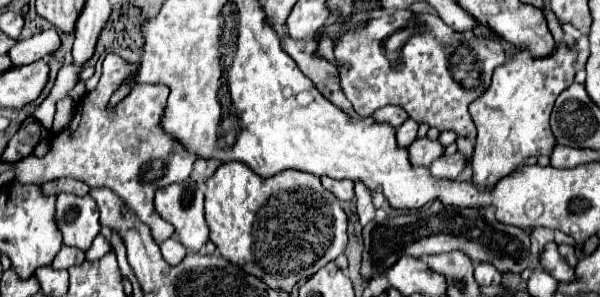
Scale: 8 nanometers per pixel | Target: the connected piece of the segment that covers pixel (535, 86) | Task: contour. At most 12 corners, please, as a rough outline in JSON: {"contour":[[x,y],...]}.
{"contour":[[577,48],[519,50],[469,106],[473,182],[551,156]]}

